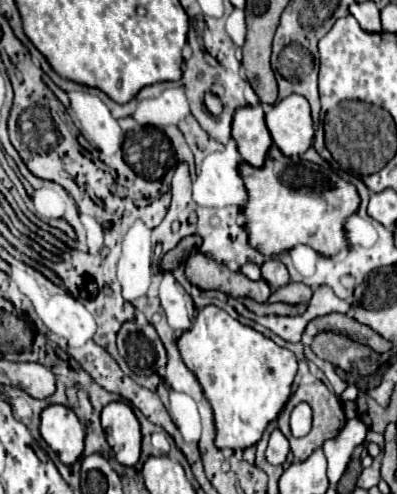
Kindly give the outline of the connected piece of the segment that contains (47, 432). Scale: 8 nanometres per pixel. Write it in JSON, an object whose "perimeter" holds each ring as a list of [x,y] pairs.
{"perimeter":[[[49,405],[41,413],[41,437],[71,467],[83,453],[83,427],[77,415],[63,405]]]}

